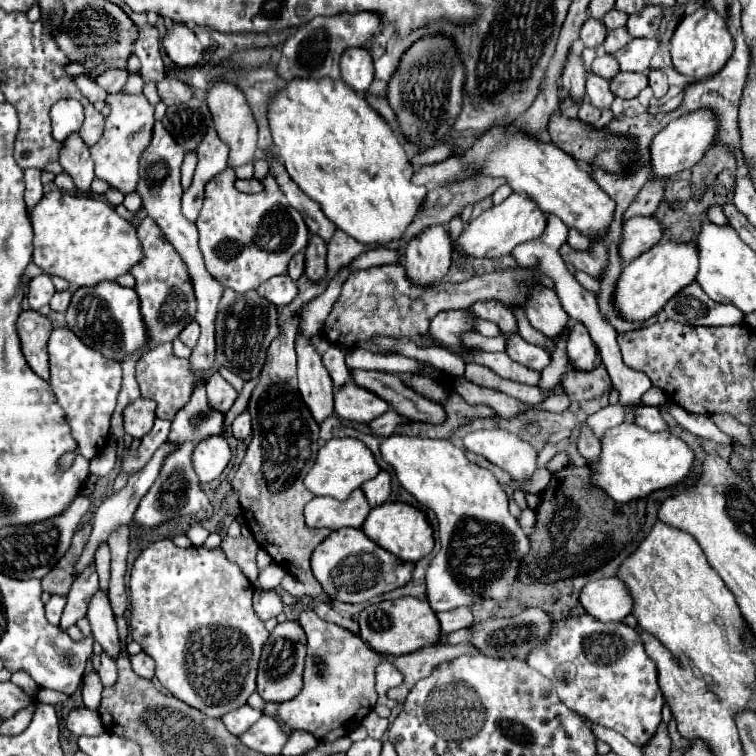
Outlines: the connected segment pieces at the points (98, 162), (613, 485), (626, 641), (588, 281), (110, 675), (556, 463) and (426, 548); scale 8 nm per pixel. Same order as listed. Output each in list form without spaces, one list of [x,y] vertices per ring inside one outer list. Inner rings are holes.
[[[143,93],[127,95],[107,95],[105,103],[109,105],[111,113],[105,121],[103,137],[91,147],[91,157],[95,161],[95,173],[99,179],[107,181],[111,187],[119,189],[121,193],[133,193],[139,183],[139,159],[151,143],[153,137],[153,105],[145,99]],[[123,105],[123,107],[121,107]],[[121,135],[121,137],[119,137]]]
[[[621,423],[617,427],[611,427],[605,431],[601,437],[601,453],[597,459],[587,461],[589,469],[589,483],[593,489],[605,491],[613,501],[617,503],[627,503],[631,499],[647,497],[657,489],[665,489],[667,485],[677,485],[683,483],[691,475],[691,465],[693,465],[693,451],[675,435],[669,431],[647,431],[635,423]]]
[[[587,613],[555,621],[549,635],[527,655],[527,663],[553,681],[559,699],[563,699],[571,711],[619,731],[633,745],[645,745],[655,735],[661,723],[663,695],[657,685],[655,665],[647,659],[643,643],[639,643],[639,635],[633,627],[625,623],[603,623]]]
[[[576,270],[574,274],[576,280],[583,285],[587,290],[597,293],[599,291],[599,283],[596,279],[593,279],[588,274]]]
[[[103,651],[101,653],[101,667],[99,667],[99,677],[103,687],[109,687],[111,683],[115,683],[117,679],[117,667],[115,667],[115,659],[109,659],[109,655]]]
[[[562,451],[557,453],[547,464],[547,469],[554,473],[555,471],[559,471],[559,469],[562,469],[565,467],[565,465],[568,465],[569,463],[569,457],[567,452]]]
[[[387,501],[387,503],[371,509],[371,513],[367,515],[361,529],[379,547],[383,547],[389,553],[393,553],[395,557],[399,557],[403,561],[411,561],[411,563],[419,561],[425,555],[429,555],[435,547],[433,529],[431,529],[425,513],[417,507],[413,507],[413,505],[399,503],[399,501]]]

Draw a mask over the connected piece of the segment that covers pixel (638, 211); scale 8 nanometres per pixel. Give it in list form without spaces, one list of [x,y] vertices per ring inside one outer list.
[[[649,179],[643,185],[643,189],[637,193],[633,203],[627,207],[627,211],[623,213],[623,221],[637,215],[653,215],[661,197],[663,197],[663,183],[651,183]]]

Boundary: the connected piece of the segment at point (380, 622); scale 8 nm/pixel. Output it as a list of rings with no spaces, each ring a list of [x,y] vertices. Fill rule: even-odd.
[[[401,597],[395,601],[381,601],[365,607],[359,613],[359,637],[379,653],[385,655],[407,655],[419,647],[435,645],[441,635],[439,619],[431,611],[427,601],[415,597]]]

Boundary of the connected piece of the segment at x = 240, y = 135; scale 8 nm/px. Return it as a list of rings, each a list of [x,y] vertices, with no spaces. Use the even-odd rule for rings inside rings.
[[[219,81],[207,89],[207,105],[209,105],[209,111],[213,115],[213,123],[215,123],[219,137],[231,149],[229,167],[239,167],[239,165],[253,161],[255,149],[257,149],[257,123],[255,123],[255,117],[249,109],[249,103],[247,103],[243,91],[233,83]]]

